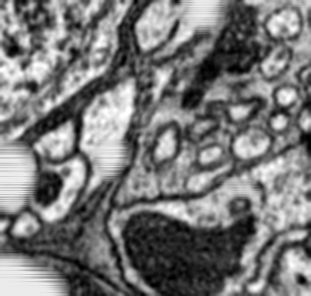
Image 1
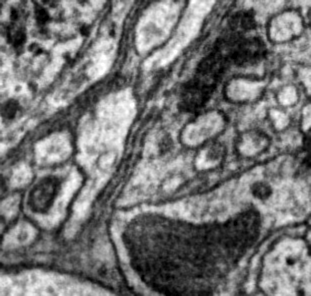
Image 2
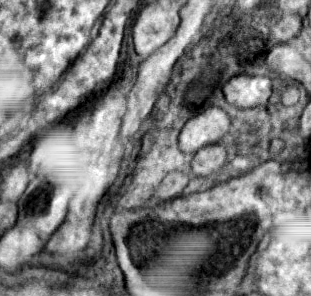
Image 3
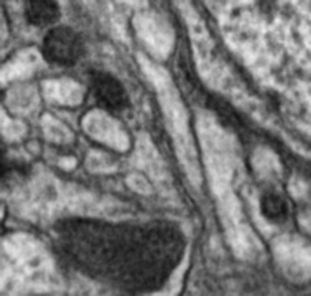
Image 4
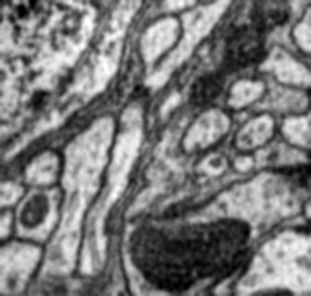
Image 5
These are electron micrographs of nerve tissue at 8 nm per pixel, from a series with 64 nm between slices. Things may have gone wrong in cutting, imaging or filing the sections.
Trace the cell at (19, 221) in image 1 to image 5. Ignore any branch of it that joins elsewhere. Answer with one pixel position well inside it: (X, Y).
(13, 266)

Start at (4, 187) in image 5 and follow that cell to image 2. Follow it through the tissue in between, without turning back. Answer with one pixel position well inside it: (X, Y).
(21, 174)

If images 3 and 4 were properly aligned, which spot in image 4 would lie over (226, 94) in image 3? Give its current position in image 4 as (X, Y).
(84, 94)

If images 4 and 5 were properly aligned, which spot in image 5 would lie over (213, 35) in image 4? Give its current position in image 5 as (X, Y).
(97, 35)

